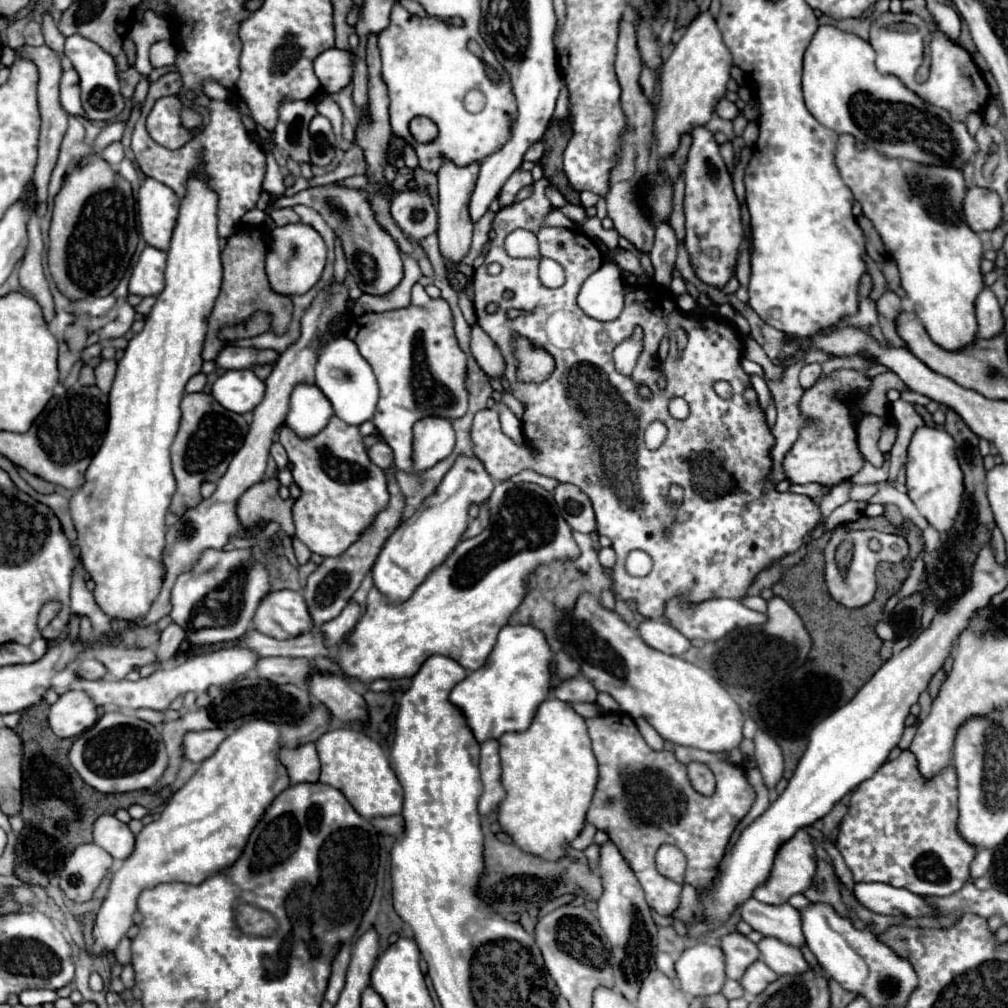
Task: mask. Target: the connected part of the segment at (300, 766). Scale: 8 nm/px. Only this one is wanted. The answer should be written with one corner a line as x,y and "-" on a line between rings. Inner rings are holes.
306,743
298,749
282,749
280,761
288,769
292,783
314,783
320,777
320,761
314,743

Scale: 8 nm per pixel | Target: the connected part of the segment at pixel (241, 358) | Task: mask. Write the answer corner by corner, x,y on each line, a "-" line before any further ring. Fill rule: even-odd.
228,345
216,357
216,365
222,369
250,369
254,365
274,363
278,359
278,351
274,349
254,349
254,347
236,347

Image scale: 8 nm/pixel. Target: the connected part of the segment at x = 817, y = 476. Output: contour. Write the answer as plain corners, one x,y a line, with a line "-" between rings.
838,369
828,377
820,377
814,387
804,391
800,399
800,411
808,419
808,423
804,425
804,431
800,431
798,441
792,445
784,459
786,477
792,483
820,483
832,487
850,479
862,469
864,457
858,449
850,401
858,399
868,389
870,379
866,377
866,373
856,369

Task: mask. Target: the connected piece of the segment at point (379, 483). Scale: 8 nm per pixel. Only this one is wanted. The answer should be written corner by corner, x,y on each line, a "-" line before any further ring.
336,415
328,421
328,425
310,439
296,437
286,425
280,431
280,443
284,445
288,459
292,463
292,475
296,485
300,487
302,495
298,497
294,505
294,523
296,523
296,537
312,551
322,557
338,557
342,555
352,543
356,543
362,533
374,523
378,511
386,509
390,493
388,493
388,481
386,473
376,467
370,457
366,455
364,439
356,425
348,425

